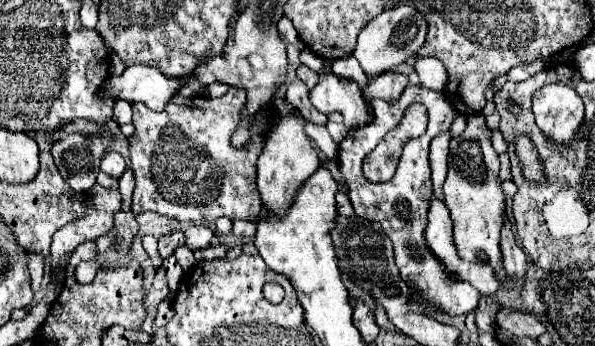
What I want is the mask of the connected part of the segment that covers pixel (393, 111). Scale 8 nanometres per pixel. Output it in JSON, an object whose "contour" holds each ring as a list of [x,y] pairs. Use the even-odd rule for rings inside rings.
{"contour":[[[407,86],[403,90],[403,96],[395,104],[387,104],[385,100],[373,100],[371,110],[373,110],[373,120],[363,128],[349,130],[345,140],[339,144],[339,152],[337,152],[339,170],[343,174],[343,180],[345,180],[347,188],[349,188],[347,196],[351,200],[353,208],[355,208],[355,214],[365,216],[369,220],[377,220],[383,226],[383,230],[387,232],[387,236],[391,238],[391,242],[395,246],[395,262],[399,266],[403,282],[411,290],[411,302],[413,304],[417,304],[419,298],[425,298],[427,308],[431,306],[433,310],[439,310],[447,316],[467,314],[467,312],[477,308],[479,292],[471,284],[455,280],[455,276],[447,276],[447,270],[443,268],[443,264],[439,264],[439,260],[435,260],[435,254],[429,252],[427,242],[425,242],[427,210],[429,210],[429,200],[431,200],[429,142],[437,134],[449,130],[449,126],[455,118],[455,110],[445,100],[443,92],[435,92],[435,90],[429,90],[429,88],[423,88],[423,86]],[[413,102],[425,104],[425,108],[429,112],[427,132],[405,144],[401,160],[399,160],[397,170],[395,170],[395,176],[389,182],[383,182],[383,184],[367,182],[367,178],[361,172],[363,158],[381,142],[381,138],[393,126],[399,124],[407,106],[413,104]]]}

